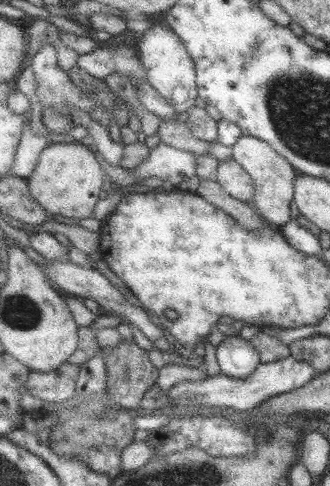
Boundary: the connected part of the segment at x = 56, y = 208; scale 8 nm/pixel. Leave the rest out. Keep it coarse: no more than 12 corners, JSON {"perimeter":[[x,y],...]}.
{"perimeter":[[59,139],[26,180],[50,217],[93,217],[105,175],[90,147]]}

